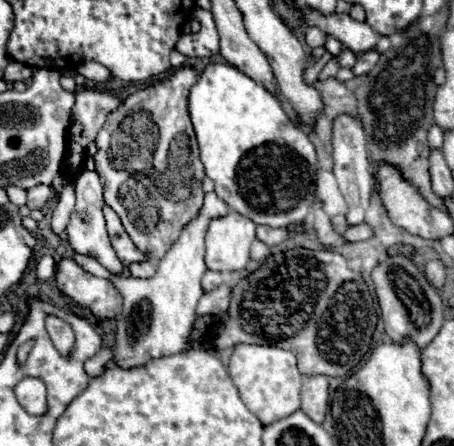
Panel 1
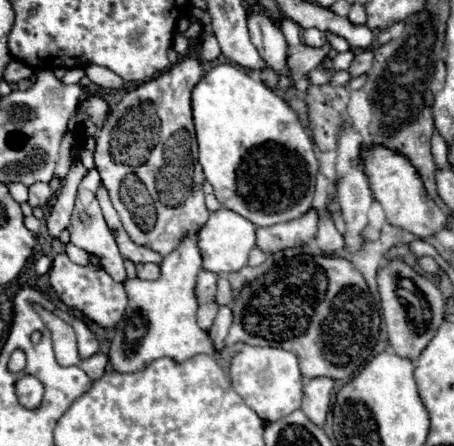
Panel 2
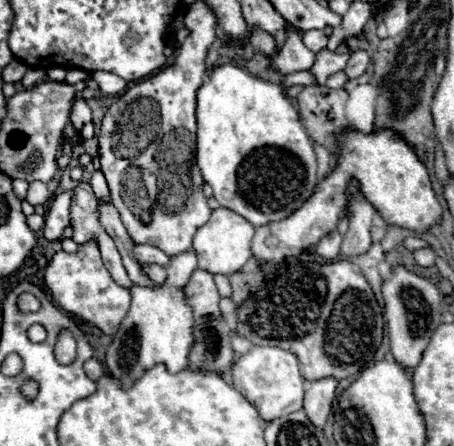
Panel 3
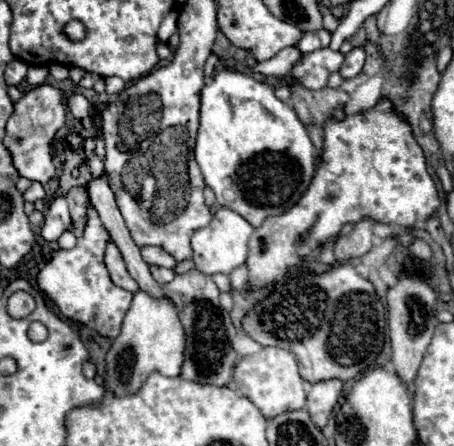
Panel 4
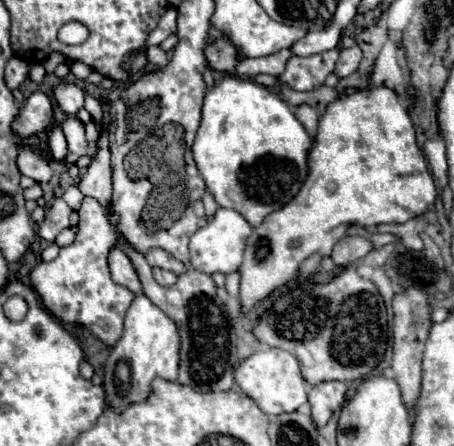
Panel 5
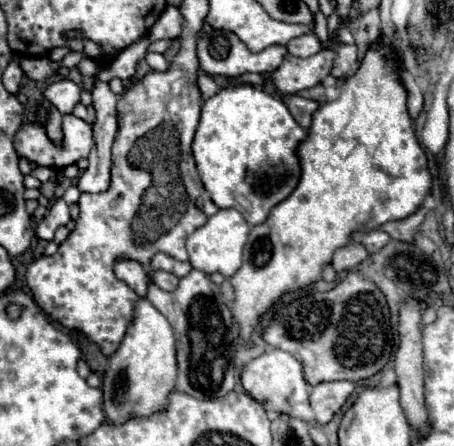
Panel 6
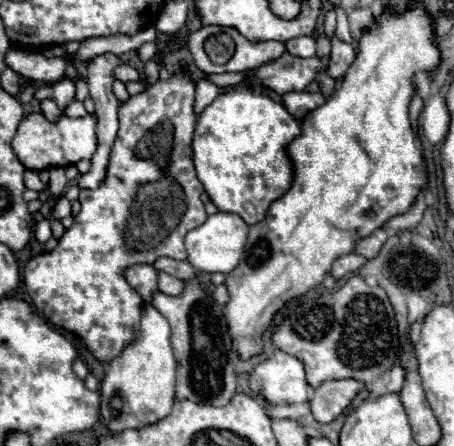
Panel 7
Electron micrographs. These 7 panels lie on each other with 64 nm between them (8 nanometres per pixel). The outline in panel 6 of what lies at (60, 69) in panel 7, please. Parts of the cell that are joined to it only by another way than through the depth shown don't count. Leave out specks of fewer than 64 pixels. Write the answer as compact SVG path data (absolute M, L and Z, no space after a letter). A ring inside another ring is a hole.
M16 56L16 60L20 60L26 76L30 76L32 80L44 80L56 74L56 70L62 66L62 62L56 64L56 62L50 62L48 58L18 58Z

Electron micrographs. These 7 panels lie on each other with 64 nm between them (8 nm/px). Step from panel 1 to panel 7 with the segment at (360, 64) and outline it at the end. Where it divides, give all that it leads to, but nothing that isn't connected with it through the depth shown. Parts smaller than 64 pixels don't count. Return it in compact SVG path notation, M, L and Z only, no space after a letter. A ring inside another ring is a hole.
M335 35L330 38L330 42L332 42L332 54L330 54L330 66L328 66L326 74L338 80L338 78L342 78L346 74L346 70L354 62L356 50L354 50L352 44L340 42Z

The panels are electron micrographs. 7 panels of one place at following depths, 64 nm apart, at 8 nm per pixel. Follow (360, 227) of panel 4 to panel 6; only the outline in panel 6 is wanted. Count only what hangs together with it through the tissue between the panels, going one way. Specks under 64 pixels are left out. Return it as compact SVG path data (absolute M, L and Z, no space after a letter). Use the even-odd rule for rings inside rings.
M348 242L344 248L338 248L334 252L334 258L332 258L332 266L336 272L348 272L352 268L356 268L362 260L366 260L368 252L362 244L358 242Z

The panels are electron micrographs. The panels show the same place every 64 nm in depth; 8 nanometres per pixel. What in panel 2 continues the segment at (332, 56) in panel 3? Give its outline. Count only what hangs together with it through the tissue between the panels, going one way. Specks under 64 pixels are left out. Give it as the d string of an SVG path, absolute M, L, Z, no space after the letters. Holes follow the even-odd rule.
M348 50L348 52L336 54L336 58L332 58L332 60L324 58L324 62L322 62L320 66L324 66L324 68L334 68L334 70L348 70L350 64L352 64L352 60L354 60L354 52Z

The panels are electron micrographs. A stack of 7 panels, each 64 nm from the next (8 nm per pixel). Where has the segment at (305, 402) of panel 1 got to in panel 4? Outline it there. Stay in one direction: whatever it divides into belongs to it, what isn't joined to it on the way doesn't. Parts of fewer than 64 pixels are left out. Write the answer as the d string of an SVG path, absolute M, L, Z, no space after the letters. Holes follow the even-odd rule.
M322 380L312 384L308 396L306 396L306 406L310 412L312 422L318 428L324 428L328 422L328 416L332 414L332 408L336 406L338 398L342 392L342 382L340 380Z

